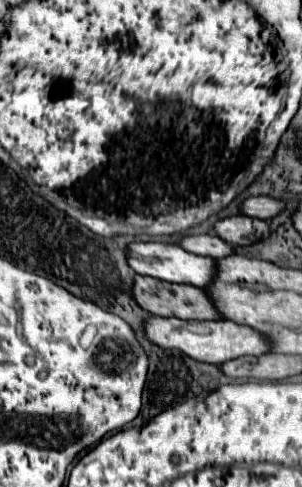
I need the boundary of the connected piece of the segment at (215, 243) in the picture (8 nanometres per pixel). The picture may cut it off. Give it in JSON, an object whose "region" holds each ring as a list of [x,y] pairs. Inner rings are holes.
{"region":[[[194,234],[194,236],[184,236],[180,238],[180,246],[186,252],[200,254],[200,256],[212,256],[212,258],[224,258],[232,254],[232,246],[220,240],[218,236],[210,234]]]}

